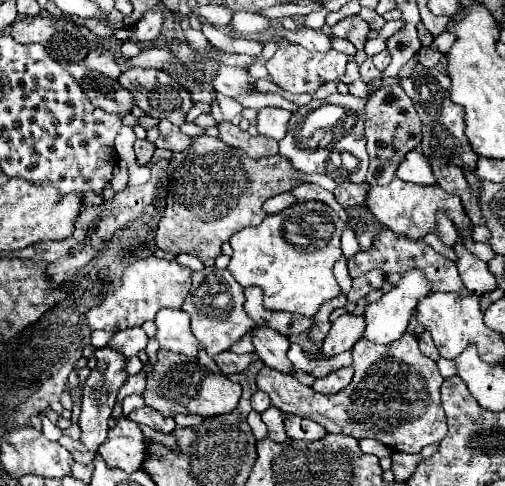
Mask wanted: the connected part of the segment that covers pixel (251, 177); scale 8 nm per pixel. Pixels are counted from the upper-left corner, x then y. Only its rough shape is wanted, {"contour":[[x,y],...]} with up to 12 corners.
{"contour":[[206,134],[172,152],[156,246],[216,258],[306,182]]}

